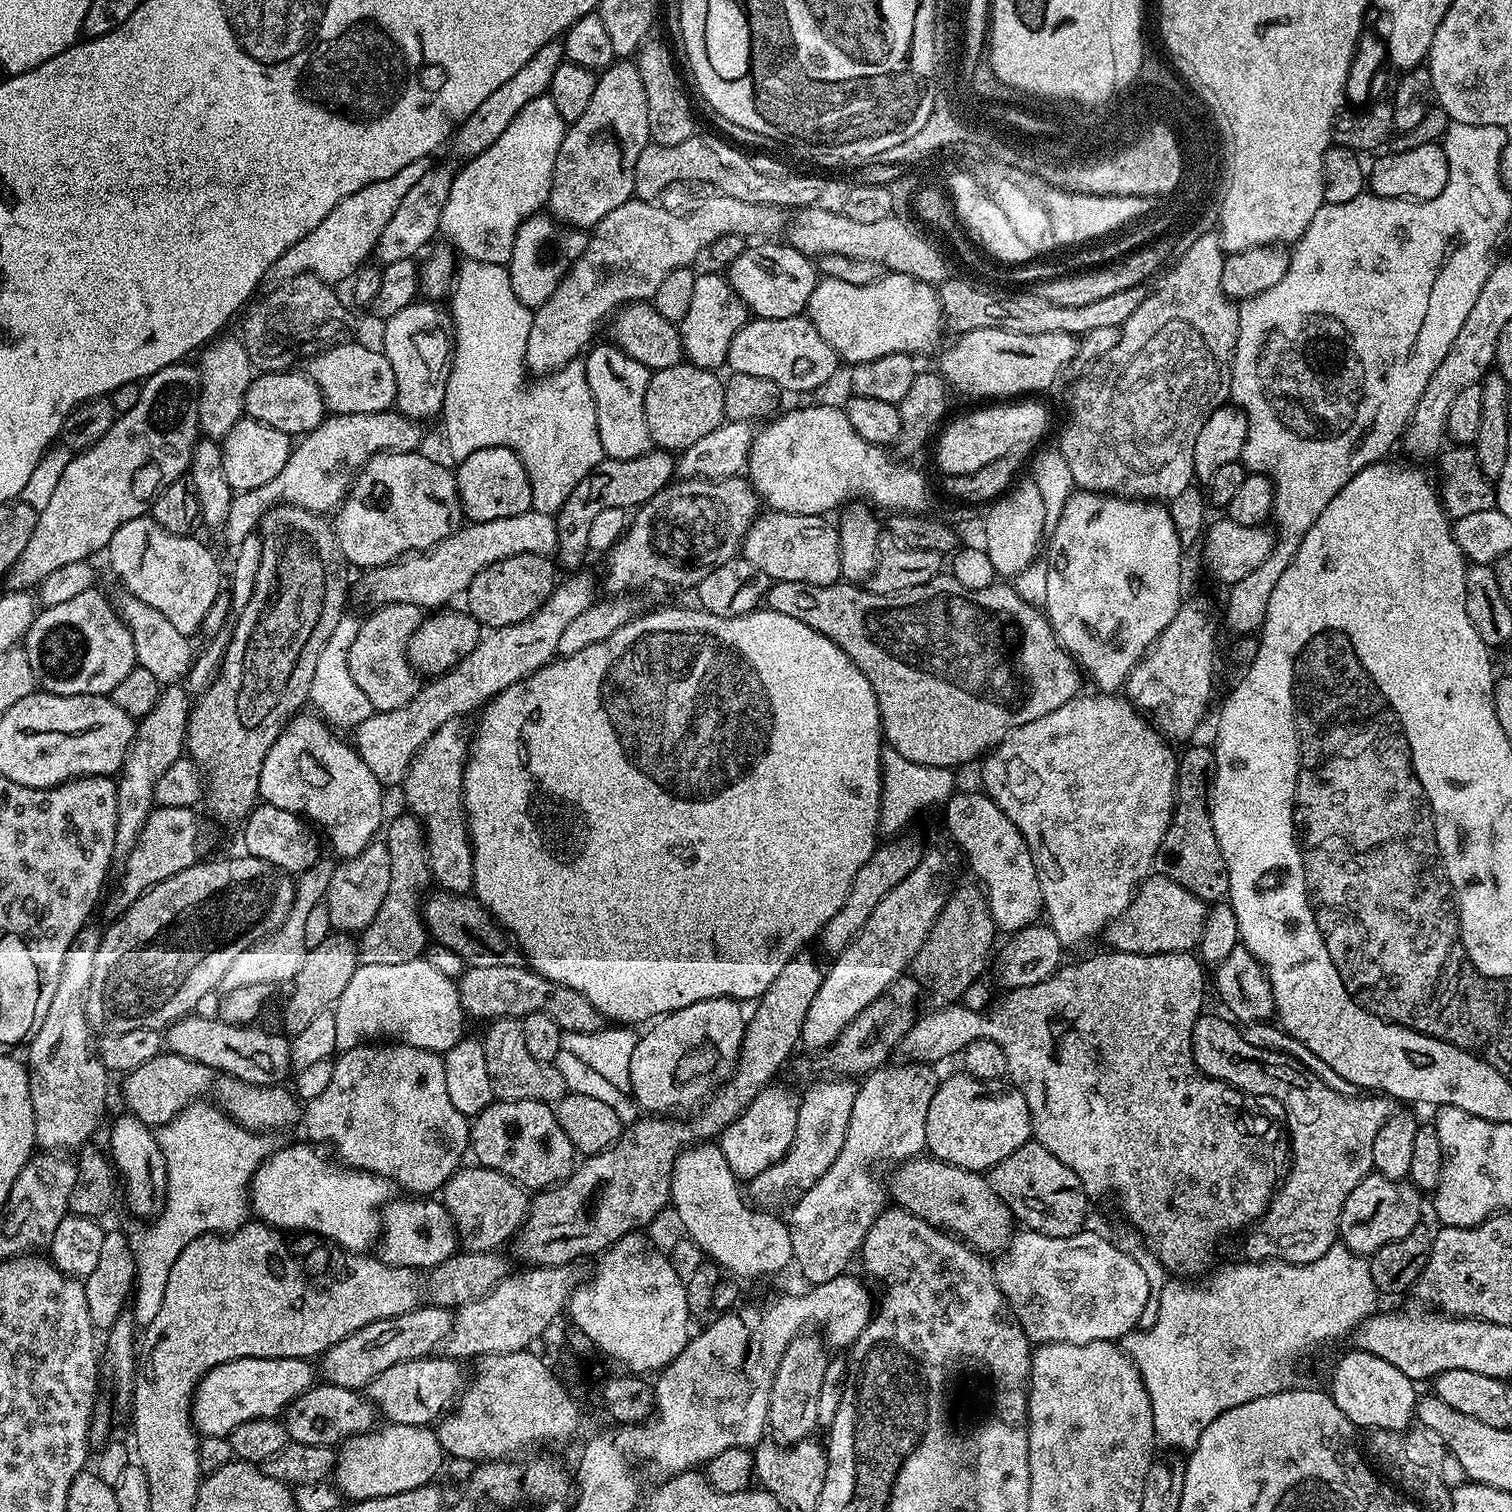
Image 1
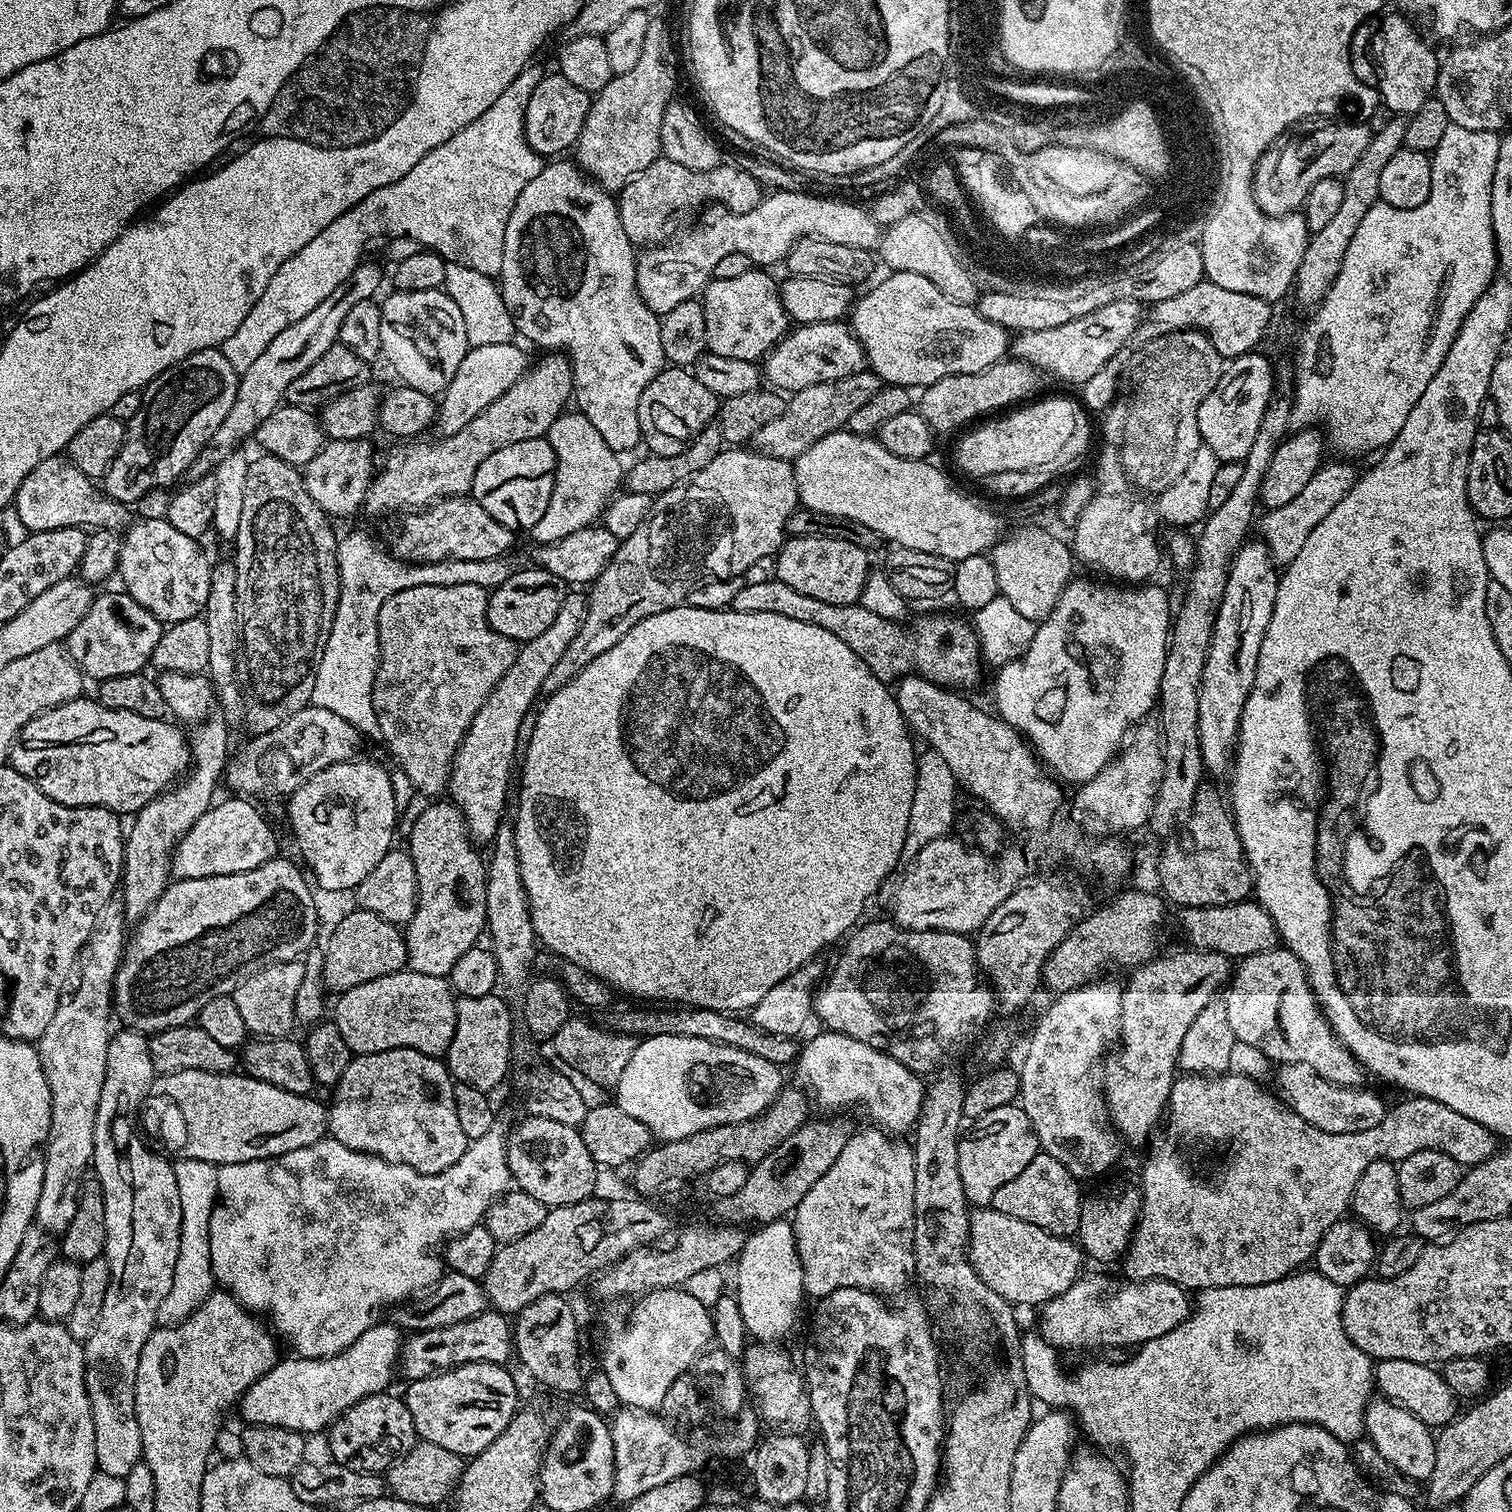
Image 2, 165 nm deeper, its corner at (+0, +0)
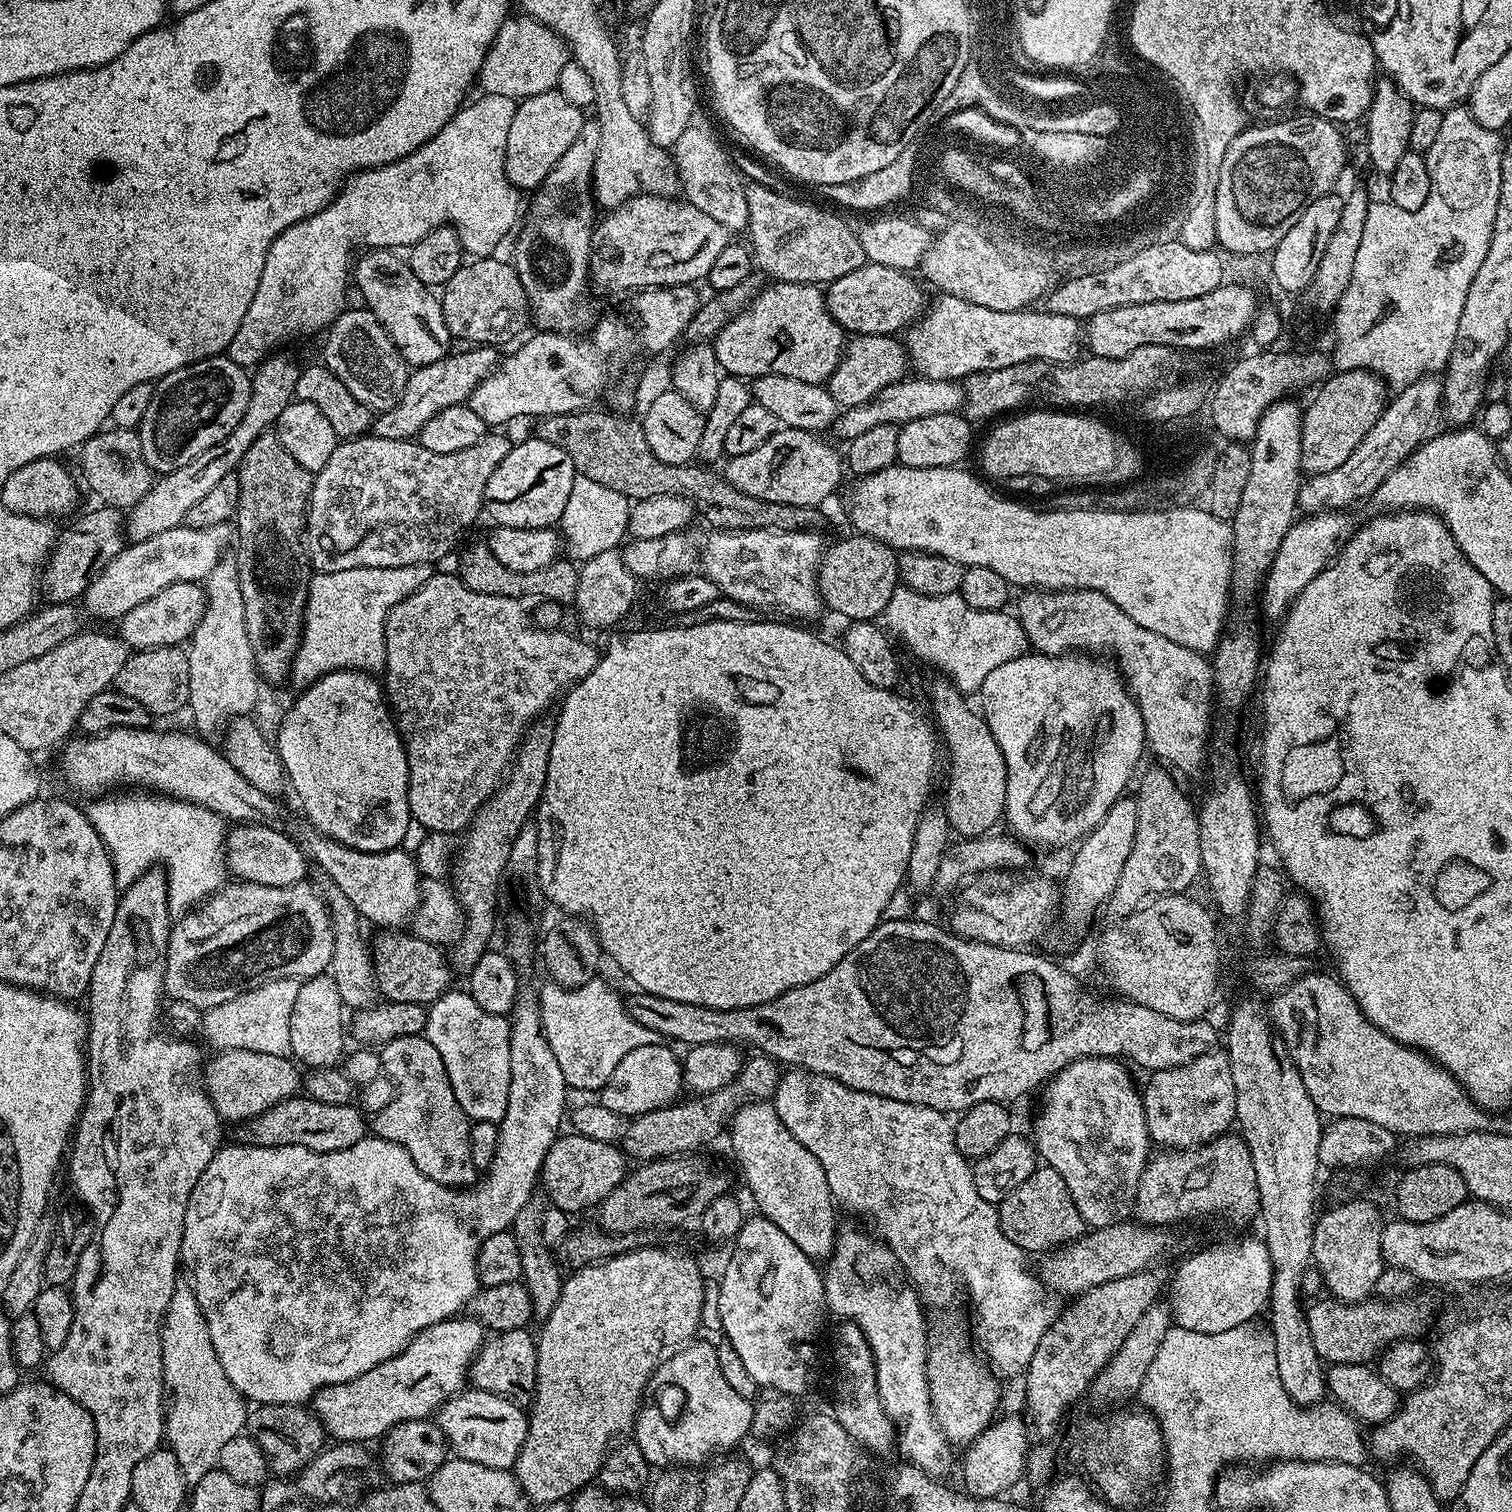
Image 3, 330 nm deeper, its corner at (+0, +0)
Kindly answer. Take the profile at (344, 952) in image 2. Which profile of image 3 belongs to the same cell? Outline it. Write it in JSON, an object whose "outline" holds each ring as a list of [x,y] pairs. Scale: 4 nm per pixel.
{"outline":[[[384,930],[379,933],[376,945],[370,948],[372,970],[376,975],[377,993],[385,1001],[394,1003],[416,1003],[423,1006],[433,1004],[454,979],[450,960],[437,945],[412,935],[408,930]]]}

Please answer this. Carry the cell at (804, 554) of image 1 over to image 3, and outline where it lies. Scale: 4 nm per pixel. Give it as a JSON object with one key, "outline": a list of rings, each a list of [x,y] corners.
{"outline":[[[859,534],[838,541],[833,548],[831,545],[820,561],[820,572],[816,576],[821,601],[827,607],[829,604],[838,615],[845,616],[845,621],[875,621],[883,613],[886,602],[890,602],[890,594],[894,594],[900,584],[897,555],[897,549],[889,544]]]}

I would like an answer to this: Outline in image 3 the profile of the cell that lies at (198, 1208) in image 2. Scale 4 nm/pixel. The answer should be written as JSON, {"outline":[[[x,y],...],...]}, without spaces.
{"outline":[[[177,1283],[174,1294],[170,1294],[170,1306],[166,1306],[164,1321],[160,1323],[160,1345],[164,1387],[170,1397],[164,1418],[164,1440],[178,1458],[178,1466],[182,1466],[182,1474],[189,1485],[194,1485],[219,1465],[222,1446],[245,1431],[250,1408],[241,1392],[234,1390],[230,1378],[226,1378],[222,1362],[214,1350],[214,1342],[210,1342],[206,1318],[202,1318],[198,1300],[187,1283]]]}

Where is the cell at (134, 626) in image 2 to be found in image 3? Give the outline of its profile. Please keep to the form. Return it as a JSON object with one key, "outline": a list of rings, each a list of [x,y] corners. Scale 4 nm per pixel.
{"outline":[[[178,582],[166,586],[162,594],[154,594],[146,602],[134,606],[118,621],[118,635],[129,649],[171,648],[191,641],[198,622],[202,622],[202,614],[206,610],[207,598],[199,583]]]}

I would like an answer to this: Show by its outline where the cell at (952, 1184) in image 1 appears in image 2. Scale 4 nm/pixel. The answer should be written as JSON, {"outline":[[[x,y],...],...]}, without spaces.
{"outline":[[[980,1206],[968,1218],[968,1261],[974,1266],[978,1278],[994,1290],[1007,1304],[1036,1304],[1042,1306],[1054,1298],[1058,1298],[1074,1281],[1080,1279],[1086,1256],[1078,1243],[1063,1236],[1055,1236],[1038,1226],[1030,1226],[1030,1222],[1022,1222],[1022,1218],[1010,1218],[1010,1214],[1002,1214],[991,1206]]]}

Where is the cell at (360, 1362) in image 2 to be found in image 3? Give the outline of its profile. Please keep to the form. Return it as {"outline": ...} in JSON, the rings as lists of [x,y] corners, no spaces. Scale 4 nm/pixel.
{"outline":[[[464,1318],[443,1320],[434,1326],[426,1326],[426,1330],[416,1333],[415,1338],[399,1354],[374,1366],[374,1370],[366,1370],[366,1374],[358,1374],[358,1378],[350,1382],[320,1388],[312,1397],[310,1407],[322,1422],[325,1433],[336,1442],[379,1441],[391,1428],[402,1422],[429,1419],[440,1411],[449,1398],[465,1391],[468,1368],[472,1364],[472,1357],[486,1339],[486,1329],[474,1319],[460,1319]]]}

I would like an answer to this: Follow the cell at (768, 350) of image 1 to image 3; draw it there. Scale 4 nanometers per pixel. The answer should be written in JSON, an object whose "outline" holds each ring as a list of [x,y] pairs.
{"outline":[[[853,335],[847,341],[844,357],[834,374],[826,381],[826,387],[841,409],[853,408],[859,404],[870,402],[886,386],[905,379],[909,371],[910,361],[905,345],[900,344],[895,335],[890,336],[858,336]]]}

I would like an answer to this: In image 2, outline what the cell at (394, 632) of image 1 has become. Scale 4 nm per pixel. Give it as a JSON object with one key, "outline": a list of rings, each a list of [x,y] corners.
{"outline":[[[455,584],[454,586],[410,586],[410,590],[398,590],[378,610],[378,642],[380,643],[380,665],[376,668],[376,677],[372,687],[372,705],[376,715],[375,727],[380,728],[380,736],[388,743],[388,752],[400,763],[404,776],[421,792],[424,798],[436,798],[448,787],[448,776],[452,772],[452,759],[456,757],[458,746],[468,732],[474,714],[488,700],[494,686],[510,670],[518,651],[518,644],[489,628],[487,622],[487,602],[489,589],[484,584]]]}

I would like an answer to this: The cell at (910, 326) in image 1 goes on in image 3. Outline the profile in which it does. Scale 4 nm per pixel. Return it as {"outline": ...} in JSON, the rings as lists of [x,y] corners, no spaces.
{"outline":[[[940,294],[935,298],[937,300],[927,305],[920,319],[906,332],[911,367],[926,378],[960,382],[976,372],[1002,370],[1018,362],[1049,360],[1055,364],[1070,364],[1081,355],[1081,321],[1066,318],[1066,314],[1047,310],[999,312],[953,296]]]}

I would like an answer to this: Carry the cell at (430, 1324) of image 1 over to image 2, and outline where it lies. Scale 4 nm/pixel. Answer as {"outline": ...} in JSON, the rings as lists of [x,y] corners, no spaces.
{"outline":[[[486,1310],[474,1318],[466,1318],[466,1322],[454,1322],[452,1326],[412,1332],[400,1349],[399,1375],[404,1375],[405,1381],[411,1382],[470,1362],[507,1365],[508,1359],[511,1361],[514,1356],[512,1329],[513,1325],[505,1313]]]}

